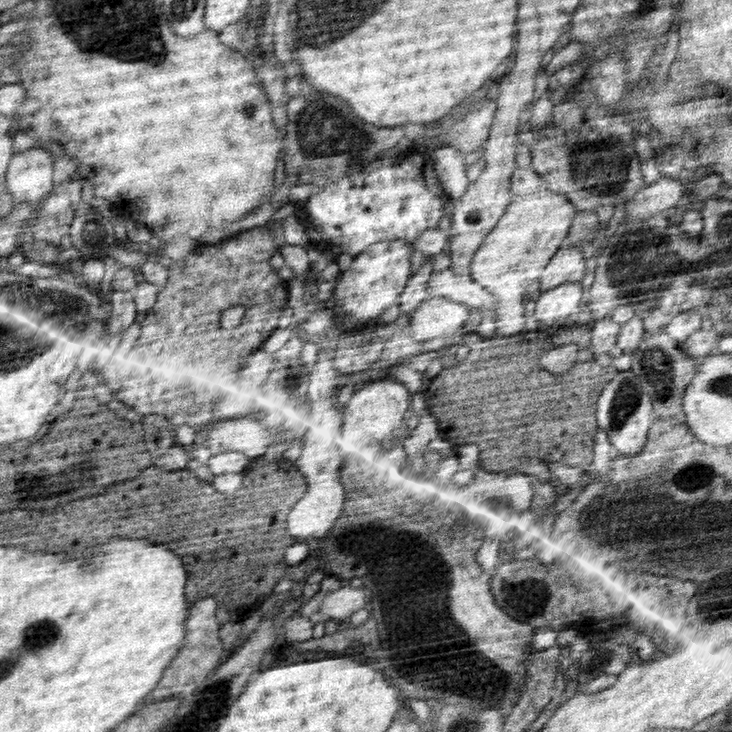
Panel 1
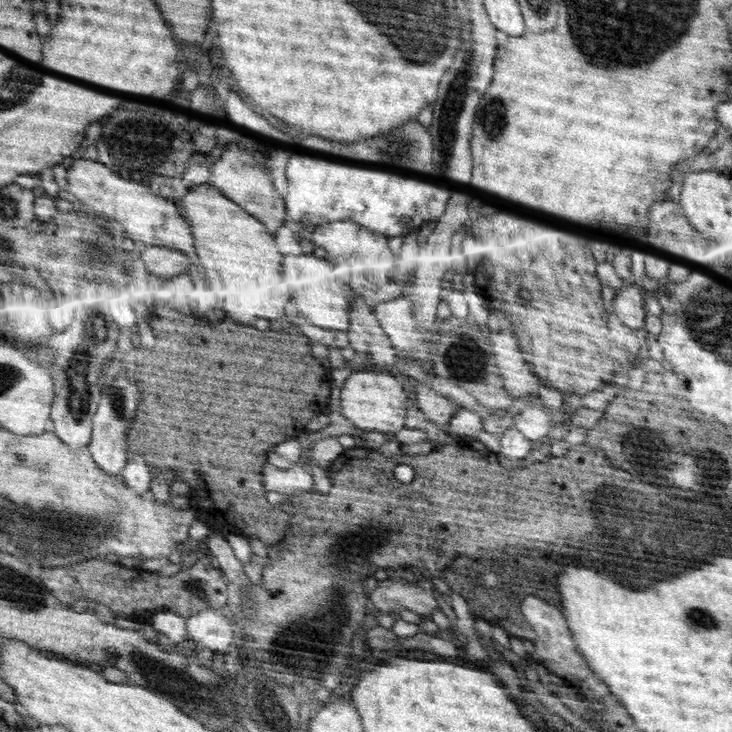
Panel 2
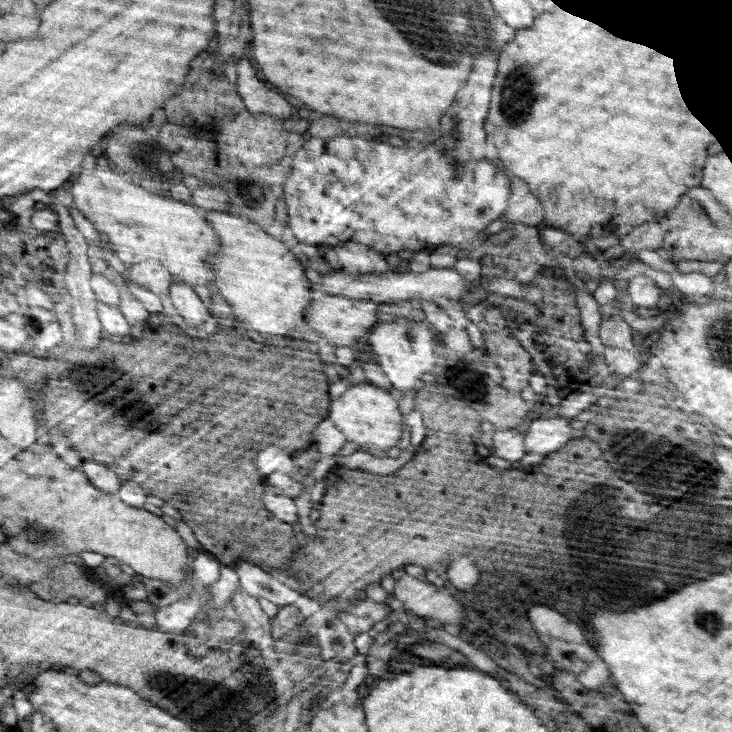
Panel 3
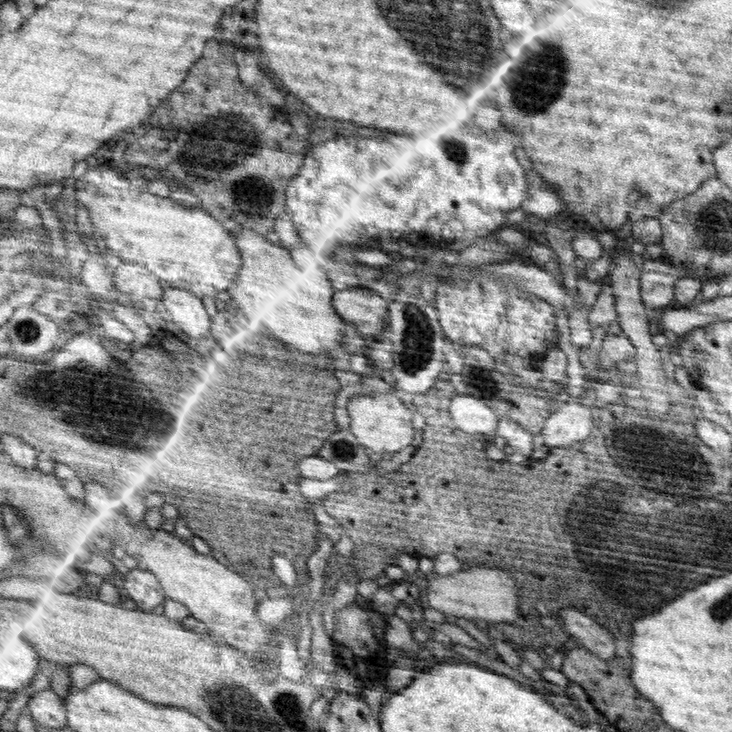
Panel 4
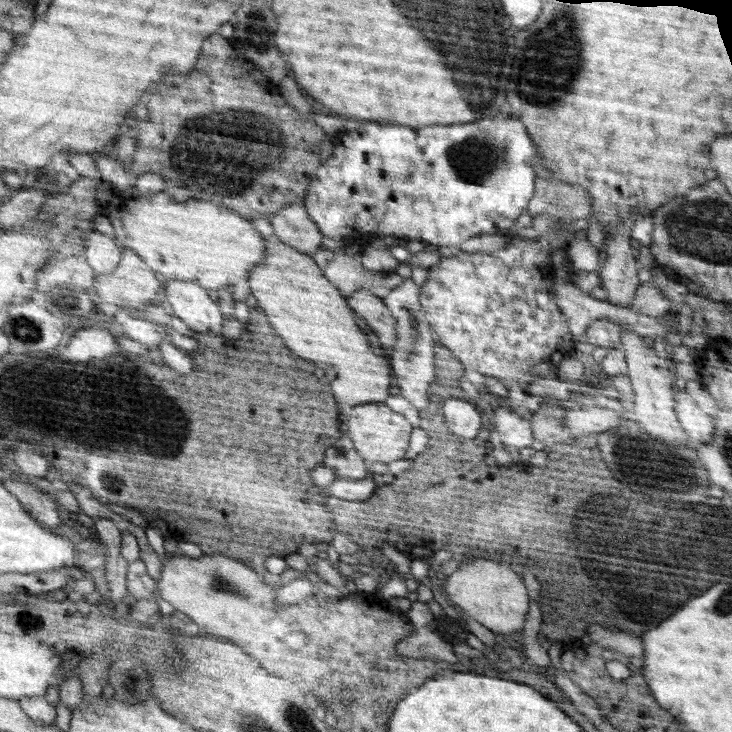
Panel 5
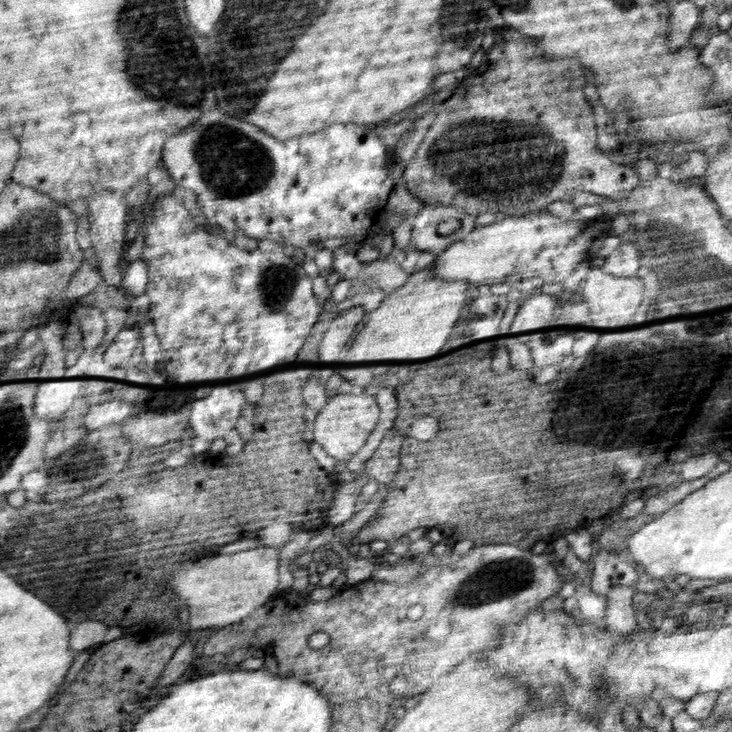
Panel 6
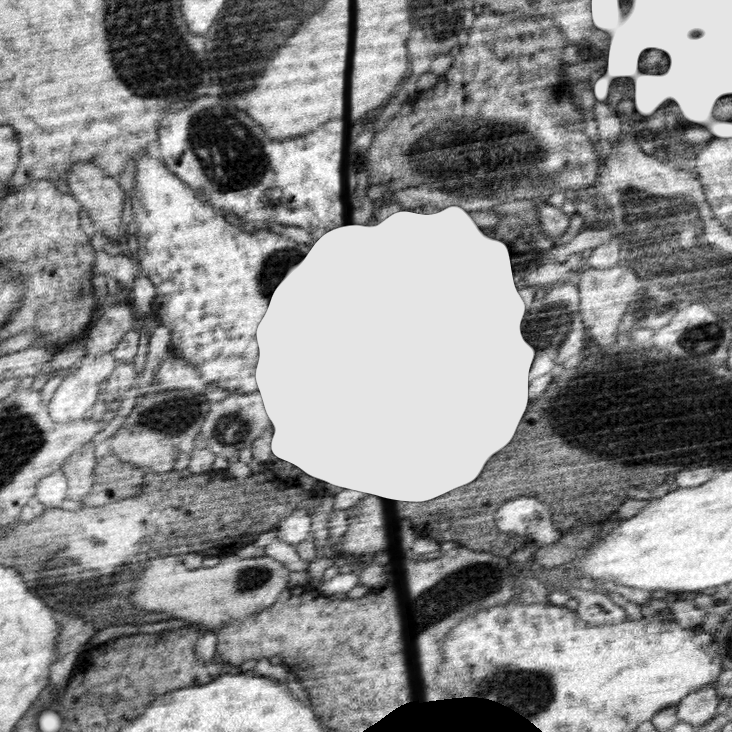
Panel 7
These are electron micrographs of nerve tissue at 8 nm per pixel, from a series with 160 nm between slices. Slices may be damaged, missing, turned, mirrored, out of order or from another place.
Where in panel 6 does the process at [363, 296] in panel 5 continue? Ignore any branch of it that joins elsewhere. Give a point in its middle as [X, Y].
[339, 331]

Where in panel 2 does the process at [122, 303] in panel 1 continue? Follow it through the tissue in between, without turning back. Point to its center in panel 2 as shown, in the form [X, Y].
[629, 306]

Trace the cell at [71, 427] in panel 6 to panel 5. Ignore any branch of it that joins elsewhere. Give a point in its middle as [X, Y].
[653, 381]

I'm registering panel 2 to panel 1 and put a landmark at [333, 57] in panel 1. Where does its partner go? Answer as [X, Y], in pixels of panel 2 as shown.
[395, 60]

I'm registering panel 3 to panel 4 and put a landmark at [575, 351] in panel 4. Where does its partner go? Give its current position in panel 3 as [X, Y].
[571, 356]

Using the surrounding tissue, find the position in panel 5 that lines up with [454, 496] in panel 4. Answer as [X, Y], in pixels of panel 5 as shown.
[450, 501]

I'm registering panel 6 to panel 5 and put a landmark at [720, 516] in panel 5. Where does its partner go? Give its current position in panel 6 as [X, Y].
[11, 509]

